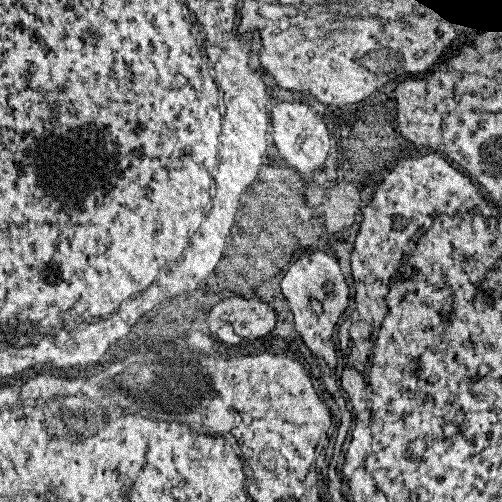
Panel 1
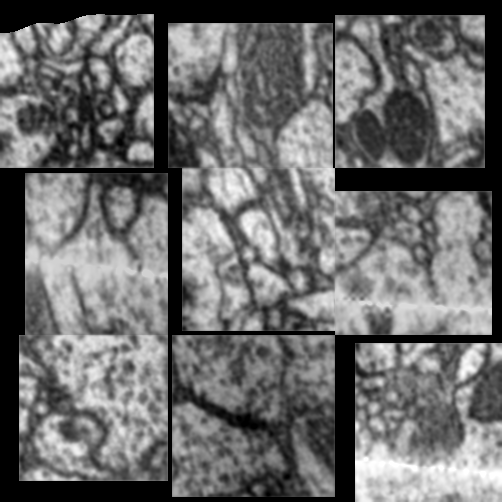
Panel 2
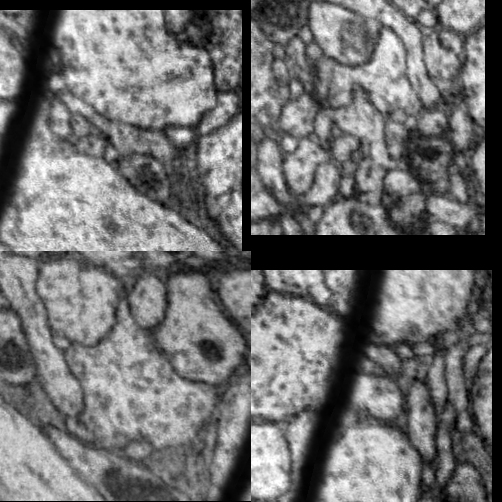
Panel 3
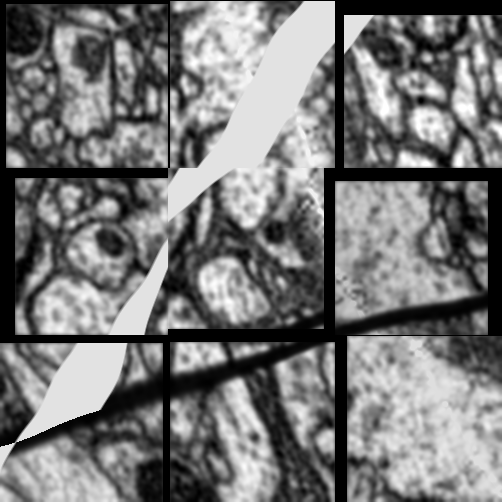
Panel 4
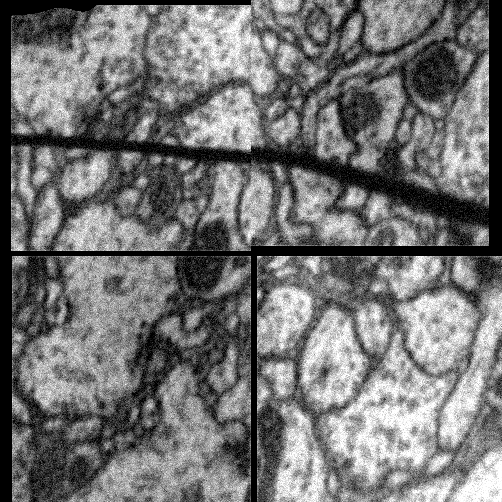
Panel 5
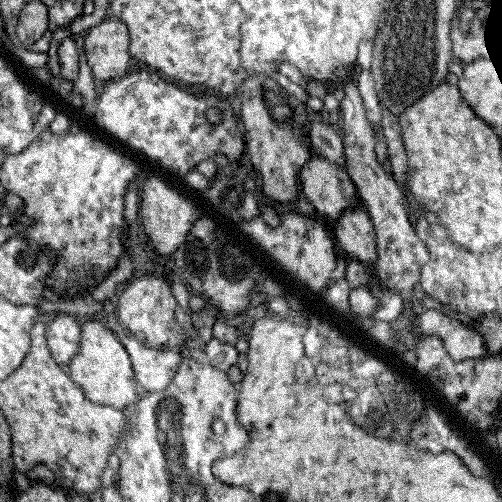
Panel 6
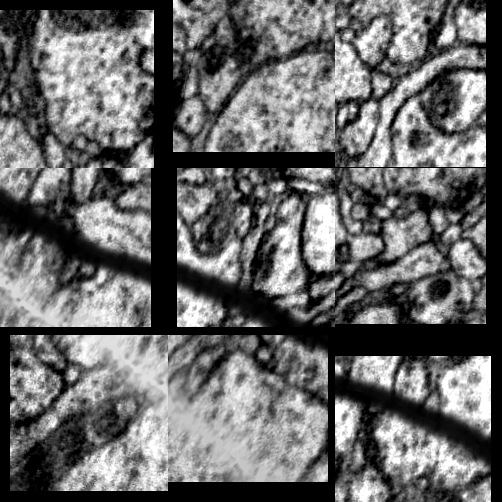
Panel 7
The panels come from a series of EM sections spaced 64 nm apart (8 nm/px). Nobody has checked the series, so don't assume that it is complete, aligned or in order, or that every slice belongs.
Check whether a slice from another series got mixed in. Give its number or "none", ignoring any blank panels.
1

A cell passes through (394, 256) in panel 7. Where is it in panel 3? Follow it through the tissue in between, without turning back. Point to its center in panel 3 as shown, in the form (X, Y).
(362, 119)

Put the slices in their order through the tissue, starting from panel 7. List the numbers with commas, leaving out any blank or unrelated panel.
7, 3, 5, 4, 6, 2

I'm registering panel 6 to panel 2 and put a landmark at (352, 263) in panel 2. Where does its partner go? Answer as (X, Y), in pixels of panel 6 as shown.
(164, 389)

